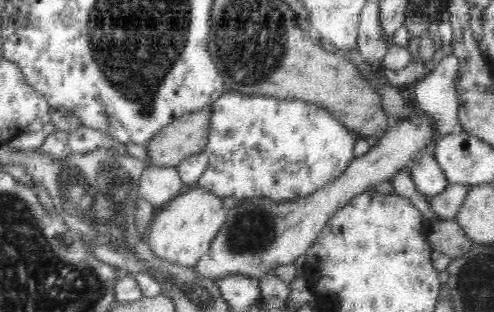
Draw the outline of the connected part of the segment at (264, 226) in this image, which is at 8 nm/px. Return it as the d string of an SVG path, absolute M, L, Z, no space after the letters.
M417 108L413 116L390 126L381 138L372 141L372 147L363 156L354 158L335 180L319 190L294 201L275 201L263 196L236 200L236 205L227 210L227 218L213 237L209 250L193 268L208 279L239 274L260 279L277 266L293 264L301 254L306 254L337 210L354 196L391 180L421 152L430 149L435 136L433 126L433 119Z

